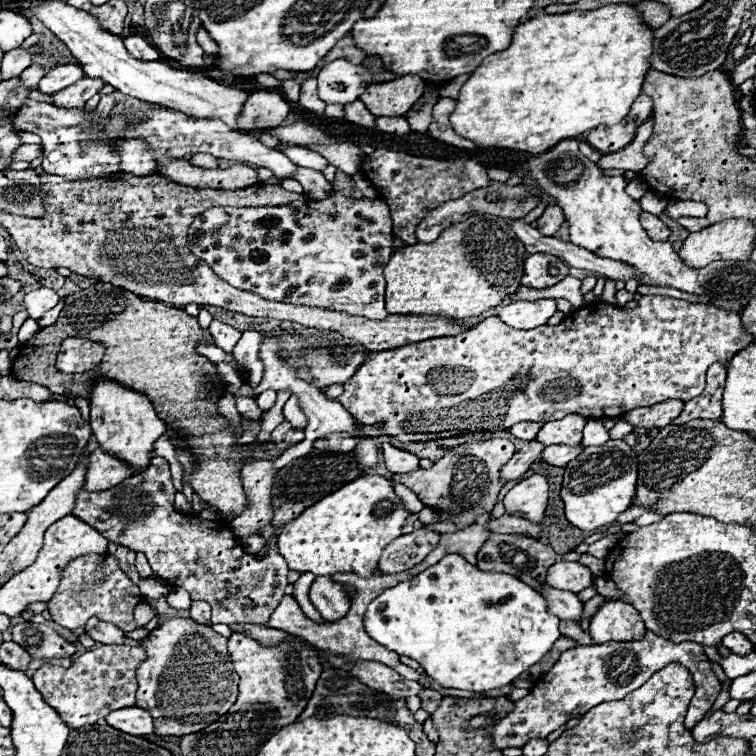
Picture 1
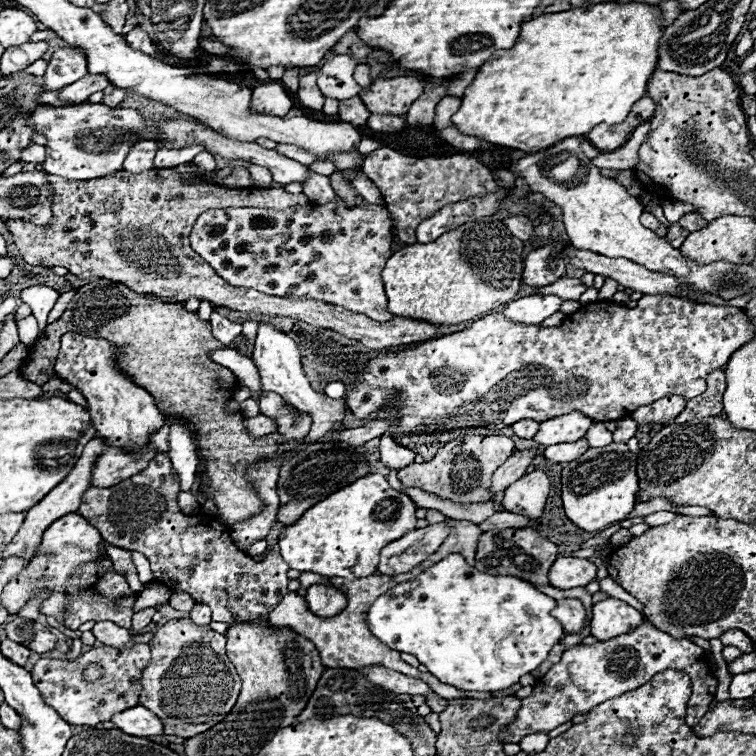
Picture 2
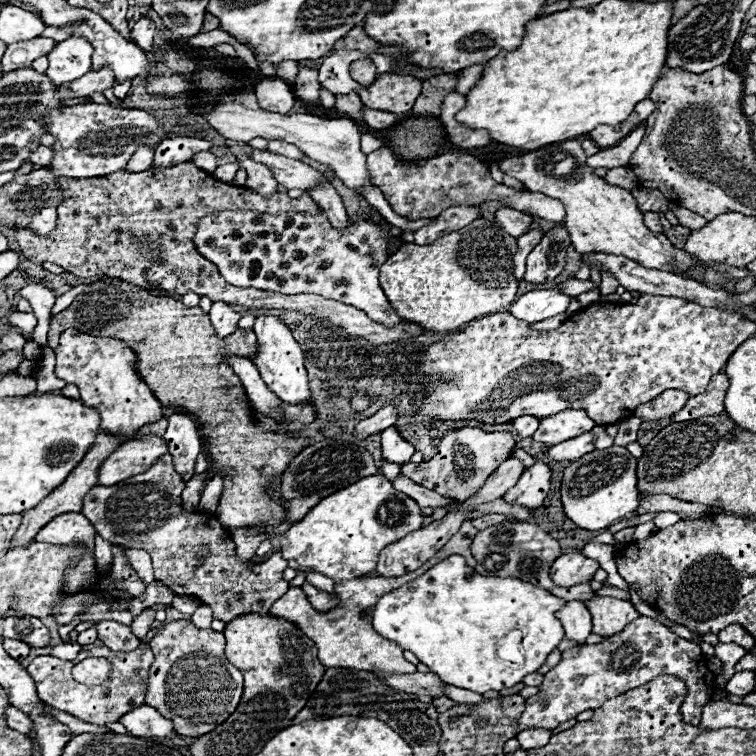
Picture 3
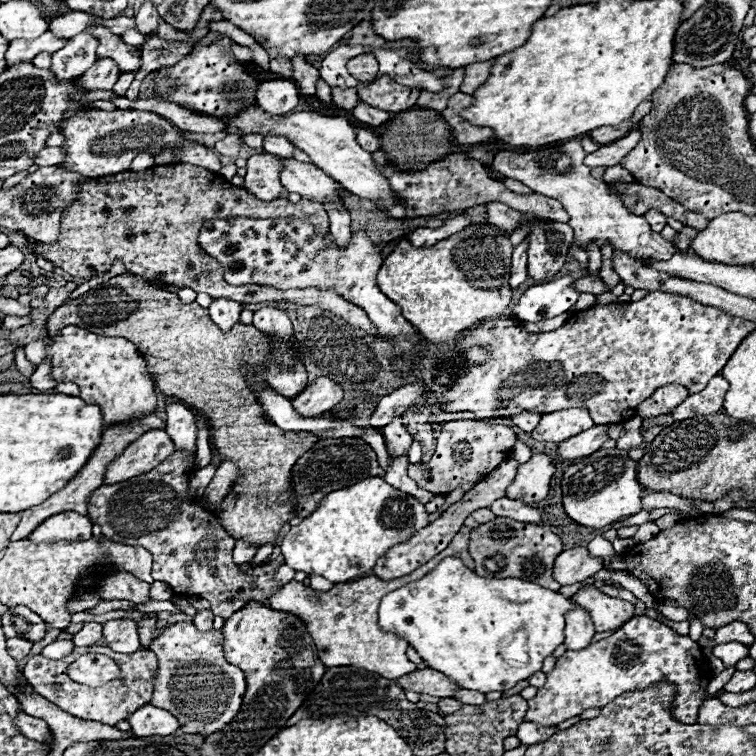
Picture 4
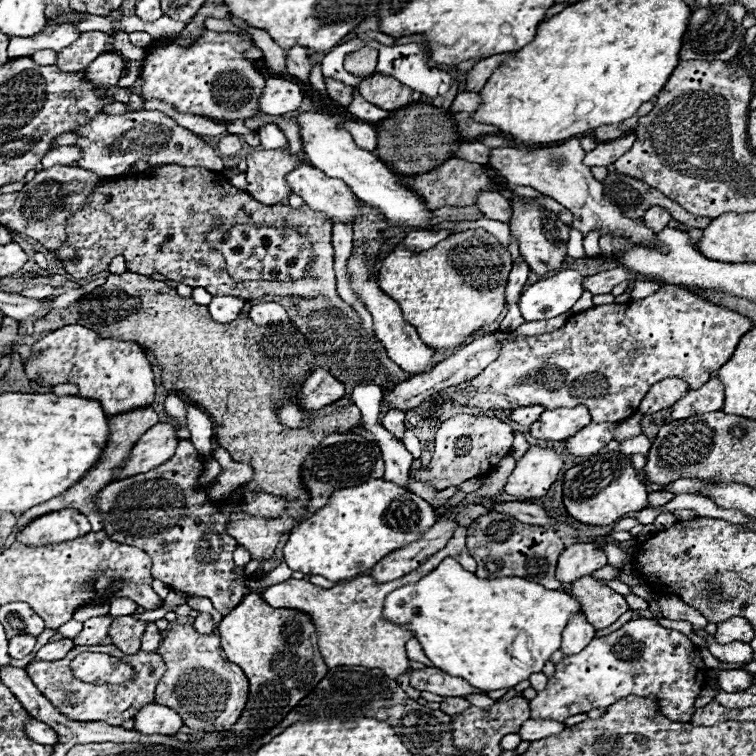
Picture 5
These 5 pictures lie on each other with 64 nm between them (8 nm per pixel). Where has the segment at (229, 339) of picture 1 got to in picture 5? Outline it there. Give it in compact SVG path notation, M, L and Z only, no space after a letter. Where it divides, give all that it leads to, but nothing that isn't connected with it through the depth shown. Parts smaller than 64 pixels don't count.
M214 296L212 302L208 304L212 318L218 320L220 324L228 324L230 320L236 320L242 308L244 308L244 300L234 296Z

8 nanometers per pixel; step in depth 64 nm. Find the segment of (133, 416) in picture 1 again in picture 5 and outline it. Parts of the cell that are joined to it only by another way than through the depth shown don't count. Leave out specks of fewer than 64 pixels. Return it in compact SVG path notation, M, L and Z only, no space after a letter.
M64 326L34 342L32 356L24 368L30 380L40 374L46 386L62 382L76 384L80 388L80 396L98 400L108 418L118 412L128 412L130 408L146 408L154 402L154 372L142 348L136 342L100 338L84 326Z

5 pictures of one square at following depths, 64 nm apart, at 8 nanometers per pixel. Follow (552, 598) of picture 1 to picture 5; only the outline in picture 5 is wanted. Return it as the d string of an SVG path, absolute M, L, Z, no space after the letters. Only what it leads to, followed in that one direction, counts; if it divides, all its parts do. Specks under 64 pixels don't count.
M578 612L578 616L574 616L574 620L570 620L570 624L566 626L566 632L562 632L560 650L566 656L578 654L582 648L586 648L586 644L594 638L594 634L596 634L594 626L586 620L582 612Z

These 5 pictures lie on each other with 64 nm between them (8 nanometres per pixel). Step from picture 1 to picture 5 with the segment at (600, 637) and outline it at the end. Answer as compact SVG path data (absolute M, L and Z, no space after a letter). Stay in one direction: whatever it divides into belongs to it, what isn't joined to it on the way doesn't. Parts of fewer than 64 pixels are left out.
M586 576L586 578L572 582L570 594L582 604L582 612L586 614L588 622L596 630L608 628L624 612L630 610L626 600L620 594L616 594L608 586L600 584L600 580L596 580L592 576Z

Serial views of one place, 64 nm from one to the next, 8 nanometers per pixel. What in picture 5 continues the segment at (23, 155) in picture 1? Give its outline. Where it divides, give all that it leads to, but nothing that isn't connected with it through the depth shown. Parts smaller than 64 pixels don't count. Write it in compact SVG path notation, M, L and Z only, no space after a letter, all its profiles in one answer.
M54 146L54 148L50 148L50 152L46 152L46 156L42 156L42 166L44 168L70 166L80 156L82 156L82 152L78 148L74 148L74 146Z

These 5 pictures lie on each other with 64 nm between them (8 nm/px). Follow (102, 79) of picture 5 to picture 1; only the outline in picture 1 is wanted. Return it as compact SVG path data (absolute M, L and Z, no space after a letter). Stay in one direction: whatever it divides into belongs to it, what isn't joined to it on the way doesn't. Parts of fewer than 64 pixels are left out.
M82 78L70 88L64 88L52 96L52 104L58 104L58 108L84 108L84 104L102 90L104 82L94 78Z

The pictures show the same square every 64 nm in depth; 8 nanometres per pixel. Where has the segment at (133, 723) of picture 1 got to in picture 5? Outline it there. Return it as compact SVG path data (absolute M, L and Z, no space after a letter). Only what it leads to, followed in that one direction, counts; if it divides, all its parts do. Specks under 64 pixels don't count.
M146 704L146 708L140 708L134 716L134 730L136 732L166 732L166 736L174 736L182 728L182 718L160 704Z

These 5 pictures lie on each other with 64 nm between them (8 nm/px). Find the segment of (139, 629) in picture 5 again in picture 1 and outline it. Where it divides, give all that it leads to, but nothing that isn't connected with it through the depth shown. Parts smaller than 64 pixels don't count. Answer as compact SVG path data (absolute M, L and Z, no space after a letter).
M98 622L92 630L86 630L86 634L100 644L124 644L126 640L124 632L110 622Z

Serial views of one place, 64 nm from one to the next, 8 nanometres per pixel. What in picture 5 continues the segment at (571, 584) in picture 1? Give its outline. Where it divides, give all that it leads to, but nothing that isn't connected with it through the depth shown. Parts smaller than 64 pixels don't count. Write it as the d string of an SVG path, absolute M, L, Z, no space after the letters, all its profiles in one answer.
M574 544L560 554L556 576L560 582L570 584L582 576L592 576L602 566L606 566L604 552L598 552L592 544Z

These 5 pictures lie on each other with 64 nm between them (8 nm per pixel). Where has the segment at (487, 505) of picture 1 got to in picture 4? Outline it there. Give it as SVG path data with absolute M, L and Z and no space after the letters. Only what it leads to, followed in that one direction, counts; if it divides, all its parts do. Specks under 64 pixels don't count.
M456 420L442 426L436 452L428 464L408 464L408 476L416 480L418 486L436 492L450 494L456 488L464 488L466 492L474 488L474 484L482 482L506 456L510 454L516 442L516 434L508 426L500 426L492 420Z

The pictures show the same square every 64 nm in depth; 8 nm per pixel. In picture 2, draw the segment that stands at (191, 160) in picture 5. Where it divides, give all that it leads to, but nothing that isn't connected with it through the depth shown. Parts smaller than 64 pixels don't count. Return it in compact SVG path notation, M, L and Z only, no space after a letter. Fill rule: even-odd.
M38 104L28 124L36 130L36 134L44 134L44 138L48 140L44 172L62 176L66 180L92 180L122 170L122 162L132 144L144 140L146 134L152 134L144 116L138 110L108 108L104 104ZM200 152L196 154L196 158L192 160L194 166L198 168L204 168L204 170L214 170L216 168L216 162L214 162L214 156L210 152Z

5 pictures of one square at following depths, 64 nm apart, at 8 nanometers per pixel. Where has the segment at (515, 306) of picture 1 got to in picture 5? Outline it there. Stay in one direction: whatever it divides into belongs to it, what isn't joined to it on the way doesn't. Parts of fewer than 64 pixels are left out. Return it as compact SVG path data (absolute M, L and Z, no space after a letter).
M562 270L552 278L532 284L520 300L524 320L548 320L568 312L584 292L582 280L584 276L578 270Z

